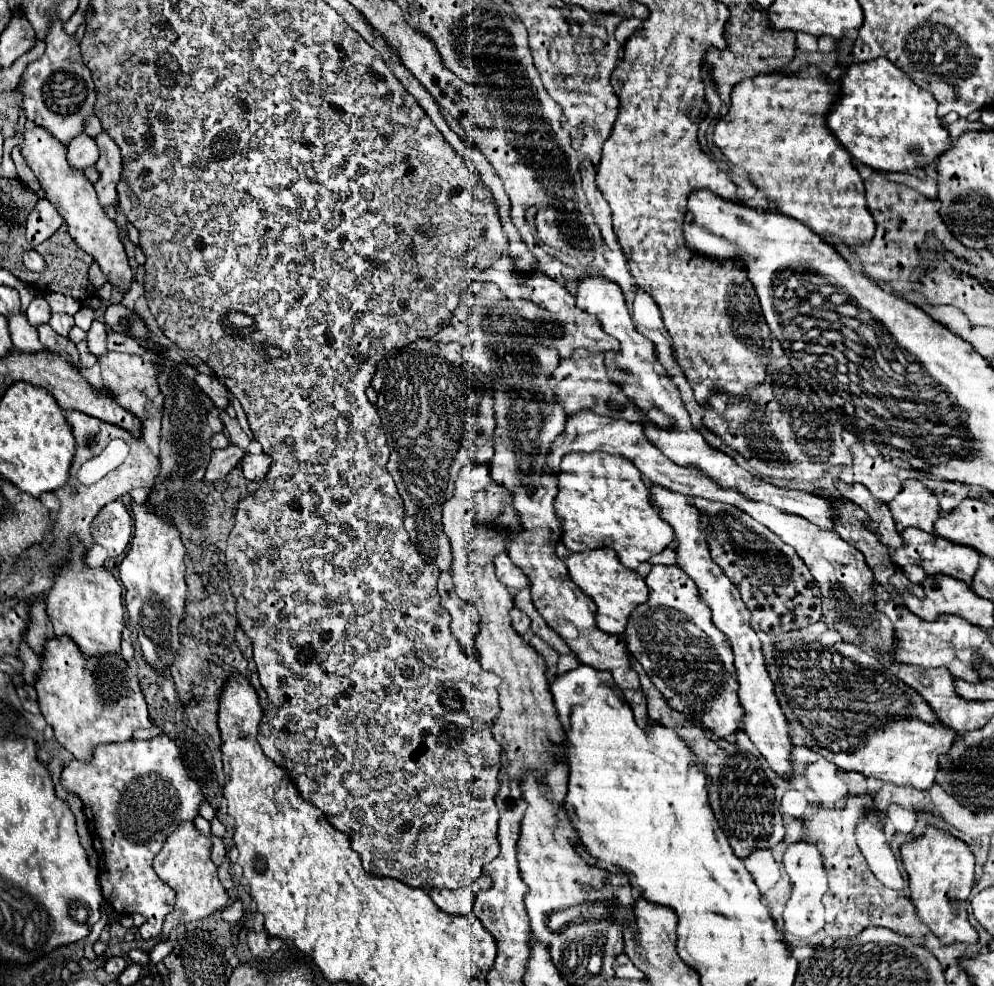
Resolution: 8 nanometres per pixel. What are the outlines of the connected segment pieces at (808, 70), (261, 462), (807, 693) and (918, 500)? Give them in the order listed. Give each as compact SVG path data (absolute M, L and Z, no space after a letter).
M805 67L797 75L757 75L753 79L745 79L733 87L729 113L723 115L713 133L715 145L721 153L735 165L741 167L749 181L761 189L777 207L817 231L825 241L845 243L845 245L861 245L873 239L875 221L865 205L865 187L863 179L851 163L845 147L837 143L837 139L829 133L825 125L825 115L839 93L839 83L827 83L827 79L819 73L817 67Z
M261 453L261 455L245 455L241 459L241 467L243 467L243 475L247 481L261 481L271 465L271 457Z
M781 641L775 645L775 659L773 661L767 661L767 671L773 679L773 685L775 685L775 695L781 703L781 711L783 715L791 721L791 723L819 723L819 727L811 727L811 731L815 731L815 735L807 735L807 739L815 739L815 747L811 749L817 749L821 751L821 755L835 763L841 771L859 771L863 773L865 777L875 777L875 779L881 779L881 781L887 781L887 783L895 783L895 785L911 785L915 789L929 789L935 785L935 777L937 773L941 771L941 763L939 763L939 755L945 755L949 753L949 749L953 747L953 743L957 741L957 733L951 731L949 727L945 727L943 723L939 723L935 711L929 707L929 703L913 689L909 687L907 683L903 683L893 669L885 667L873 653L867 653L865 649L861 647L855 647L855 645L849 645L849 643L835 643L833 647L825 649L821 647L819 643L803 643L803 641Z
M919 479L905 481L903 491L889 503L889 509L899 531L913 525L927 533L933 533L933 525L941 517L937 495Z

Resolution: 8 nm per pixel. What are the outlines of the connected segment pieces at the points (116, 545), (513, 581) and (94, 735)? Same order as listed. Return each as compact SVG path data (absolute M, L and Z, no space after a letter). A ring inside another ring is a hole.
M113 501L105 505L91 521L91 535L95 543L107 549L109 557L117 557L131 541L133 517L121 501Z
M503 553L495 559L495 575L509 589L519 591L519 589L529 587L529 577L517 565L513 565L513 561L509 559L507 553Z
M67 637L47 641L35 689L41 713L53 727L55 739L81 763L89 763L93 759L97 745L129 741L135 729L151 727L147 703L131 667L119 655L87 659Z

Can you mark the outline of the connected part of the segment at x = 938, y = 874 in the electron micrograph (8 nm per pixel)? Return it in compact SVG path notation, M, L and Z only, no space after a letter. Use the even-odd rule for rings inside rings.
M927 825L925 833L913 841L903 843L901 861L909 875L911 903L917 909L919 919L939 937L941 943L975 943L977 931L969 925L967 919L967 897L975 881L975 857L969 845L947 831L941 831L933 825Z

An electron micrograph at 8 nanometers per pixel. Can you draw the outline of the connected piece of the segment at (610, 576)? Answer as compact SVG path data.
M561 541L557 545L557 555L565 561L571 579L583 589L587 591L587 595L591 595L591 599L597 605L597 617L599 617L599 629L607 631L607 633L623 633L625 625L627 625L627 617L629 613L647 601L647 585L645 579L631 569L625 569L615 551L611 547L603 547L603 549L593 549L593 551L583 551L583 553L573 553L569 551Z

